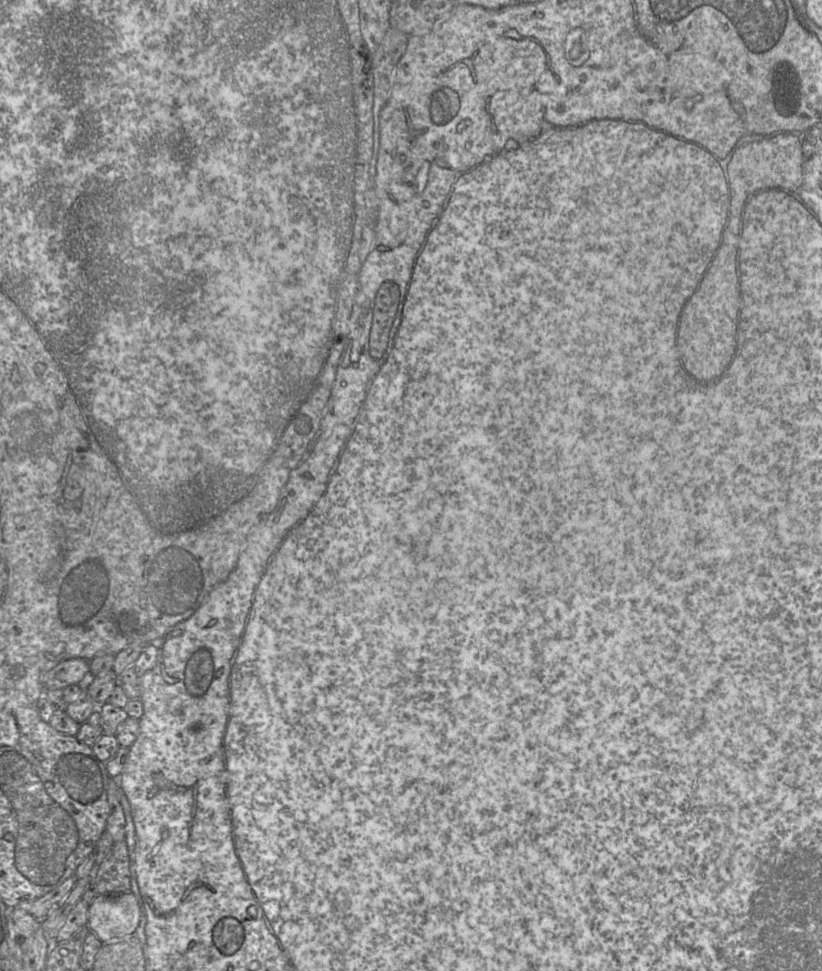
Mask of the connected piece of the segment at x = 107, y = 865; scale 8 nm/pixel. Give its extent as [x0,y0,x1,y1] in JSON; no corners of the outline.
[90,840,131,896]

